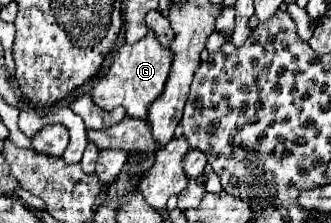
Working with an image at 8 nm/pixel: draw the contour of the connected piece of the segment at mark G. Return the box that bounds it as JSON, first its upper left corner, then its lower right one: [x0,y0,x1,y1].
[92,31,174,119]

